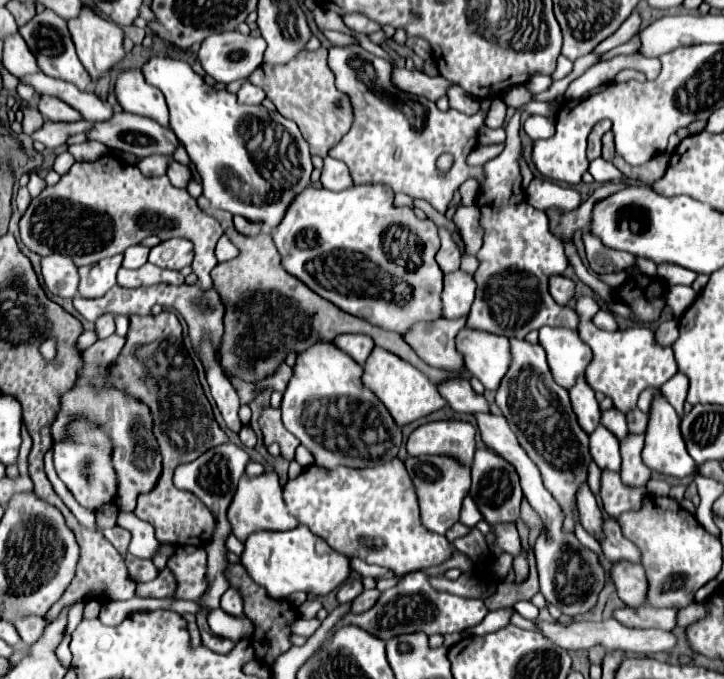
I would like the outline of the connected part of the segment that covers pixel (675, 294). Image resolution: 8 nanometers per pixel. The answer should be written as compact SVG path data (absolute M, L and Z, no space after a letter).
M670 286L666 292L666 304L672 308L674 316L680 318L682 312L694 302L696 292L692 290L692 286Z

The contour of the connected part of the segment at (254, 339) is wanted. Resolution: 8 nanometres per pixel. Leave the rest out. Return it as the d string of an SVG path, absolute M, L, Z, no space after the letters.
M212 210L212 216L222 224L222 228L226 228L224 234L232 240L232 244L240 248L238 258L230 262L220 262L212 270L214 288L220 292L222 302L226 306L224 336L218 352L220 352L220 362L228 374L234 374L246 382L262 380L270 372L274 372L278 364L284 362L288 352L300 354L318 340L334 340L338 334L350 332L350 334L370 336L376 346L410 362L422 374L426 374L434 384L456 376L424 364L400 334L384 330L362 318L342 312L340 308L314 294L310 288L306 288L300 280L284 272L280 264L280 254L274 248L274 242L268 234L244 236L234 230L232 216L228 212Z

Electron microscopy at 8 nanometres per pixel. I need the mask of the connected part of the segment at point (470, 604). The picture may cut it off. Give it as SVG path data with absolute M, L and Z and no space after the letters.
M410 572L400 584L386 590L380 596L378 604L374 608L370 608L370 612L364 612L360 616L354 616L352 612L348 612L336 624L334 630L338 630L344 624L356 624L356 626L368 630L370 634L374 634L382 640L390 640L394 636L420 632L420 630L426 632L428 636L452 634L452 632L464 632L466 628L480 624L486 614L488 614L488 608L484 606L482 600L462 598L462 596L456 596L456 594L450 594L450 592L438 592L430 586L424 572Z

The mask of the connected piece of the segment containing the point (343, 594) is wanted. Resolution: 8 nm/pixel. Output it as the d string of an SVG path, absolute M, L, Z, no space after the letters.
M352 580L352 582L344 582L338 590L338 602L344 604L344 602L352 602L356 596L360 596L364 590L362 582L360 580Z

